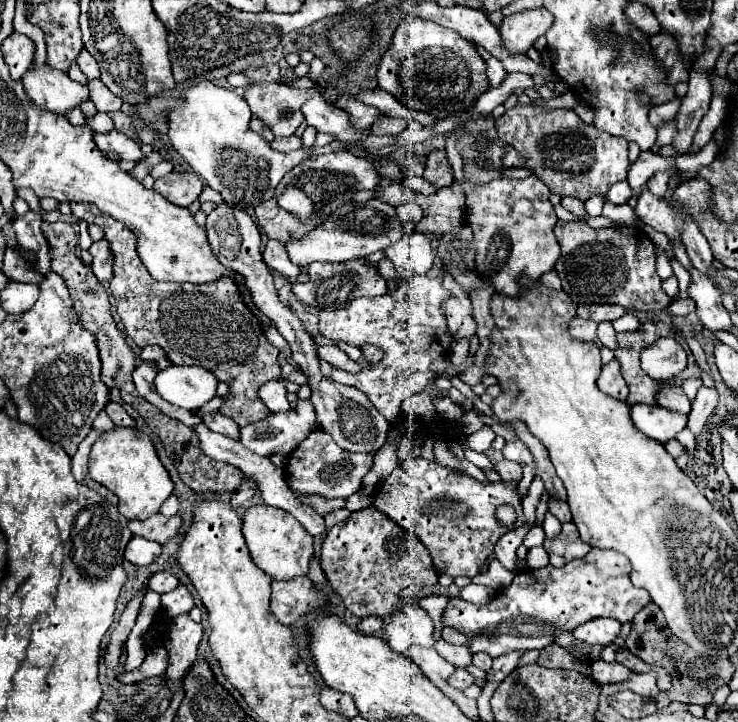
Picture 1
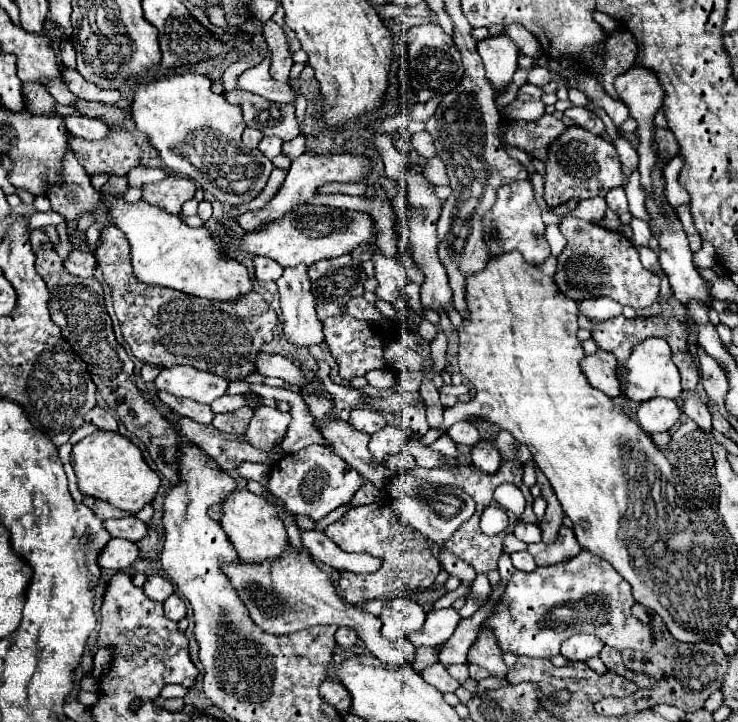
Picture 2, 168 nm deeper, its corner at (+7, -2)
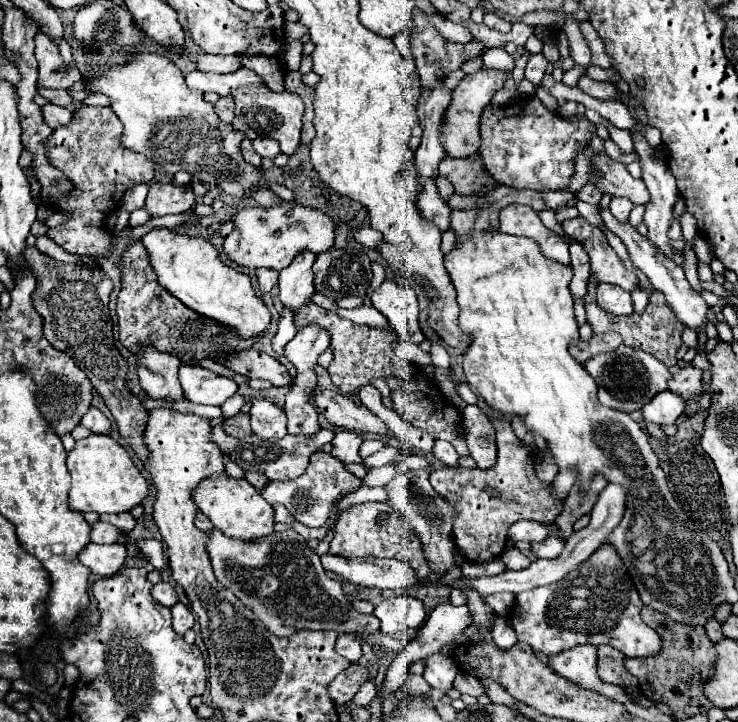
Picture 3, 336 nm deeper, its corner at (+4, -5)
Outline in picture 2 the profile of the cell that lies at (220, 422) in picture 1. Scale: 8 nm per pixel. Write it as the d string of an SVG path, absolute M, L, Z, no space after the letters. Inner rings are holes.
M157 391L157 397L161 403L171 405L171 409L175 409L183 417L189 417L203 425L211 425L211 421L213 421L213 411L209 405L203 405L203 403L197 403L191 399L179 399L167 391Z

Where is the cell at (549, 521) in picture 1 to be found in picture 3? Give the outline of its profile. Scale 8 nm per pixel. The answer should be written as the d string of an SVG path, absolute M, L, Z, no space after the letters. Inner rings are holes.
M562 470L562 472L554 478L554 484L552 484L552 496L554 496L554 500L564 502L564 498L570 494L572 486L574 486L574 472Z

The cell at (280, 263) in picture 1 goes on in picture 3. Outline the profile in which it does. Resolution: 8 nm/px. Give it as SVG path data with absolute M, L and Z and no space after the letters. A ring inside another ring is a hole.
M258 268L256 276L258 276L258 288L260 288L260 292L270 292L272 286L276 284L276 280L278 280L278 274L280 272L276 272L272 268Z

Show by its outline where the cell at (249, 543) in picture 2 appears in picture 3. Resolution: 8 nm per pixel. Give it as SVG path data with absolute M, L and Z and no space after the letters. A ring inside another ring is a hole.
M216 474L196 488L196 506L212 520L212 524L226 536L238 540L260 540L274 532L274 508L260 496L248 480L234 480L228 474Z

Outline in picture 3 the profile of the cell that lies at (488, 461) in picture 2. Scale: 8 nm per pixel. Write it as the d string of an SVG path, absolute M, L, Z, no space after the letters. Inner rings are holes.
M466 406L462 412L462 432L468 442L470 456L478 468L492 468L496 464L496 430L490 418L478 406Z

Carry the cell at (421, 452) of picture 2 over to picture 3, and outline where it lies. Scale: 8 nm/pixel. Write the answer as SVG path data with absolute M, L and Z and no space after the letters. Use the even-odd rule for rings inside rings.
M386 446L386 448L382 448L380 452L368 456L368 458L364 460L364 464L372 466L372 468L378 468L378 466L384 466L384 464L388 464L388 462L400 462L402 458L404 458L404 456L402 456L402 450L400 450L400 448Z

